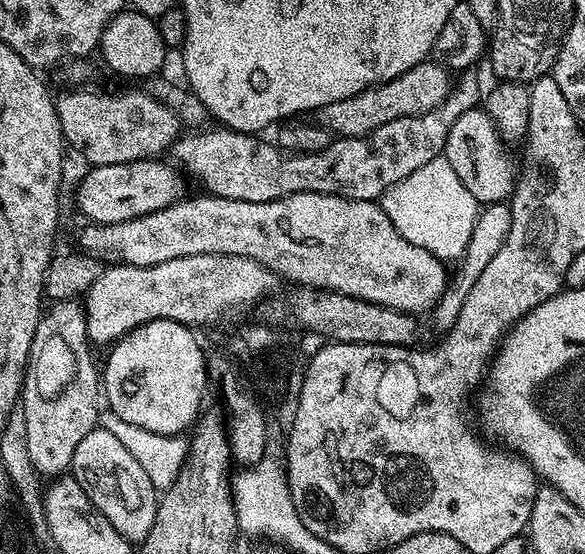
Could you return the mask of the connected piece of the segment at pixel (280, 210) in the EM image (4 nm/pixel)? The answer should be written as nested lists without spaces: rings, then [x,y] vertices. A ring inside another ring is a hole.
[[[295,193],[270,203],[246,203],[225,197],[199,196],[189,196],[162,211],[154,211],[150,215],[142,215],[117,225],[85,224],[85,229],[80,233],[79,252],[102,263],[120,262],[138,267],[150,267],[166,263],[166,259],[199,253],[242,255],[262,263],[283,280],[285,277],[293,281],[293,286],[327,289],[413,315],[427,314],[448,287],[450,273],[444,270],[447,269],[445,262],[438,260],[430,251],[414,247],[414,243],[402,239],[402,235],[398,235],[390,223],[384,208],[375,201],[355,201],[325,193]]]

